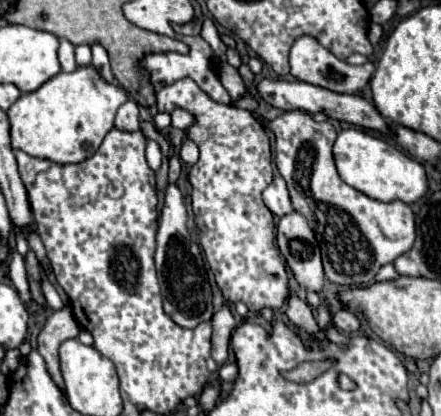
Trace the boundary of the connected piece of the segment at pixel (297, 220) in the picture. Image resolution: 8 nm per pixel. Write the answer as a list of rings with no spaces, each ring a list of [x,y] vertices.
[[[298,212],[282,216],[276,226],[276,242],[298,284],[306,290],[320,292],[326,276],[322,270],[320,250],[308,220]]]

